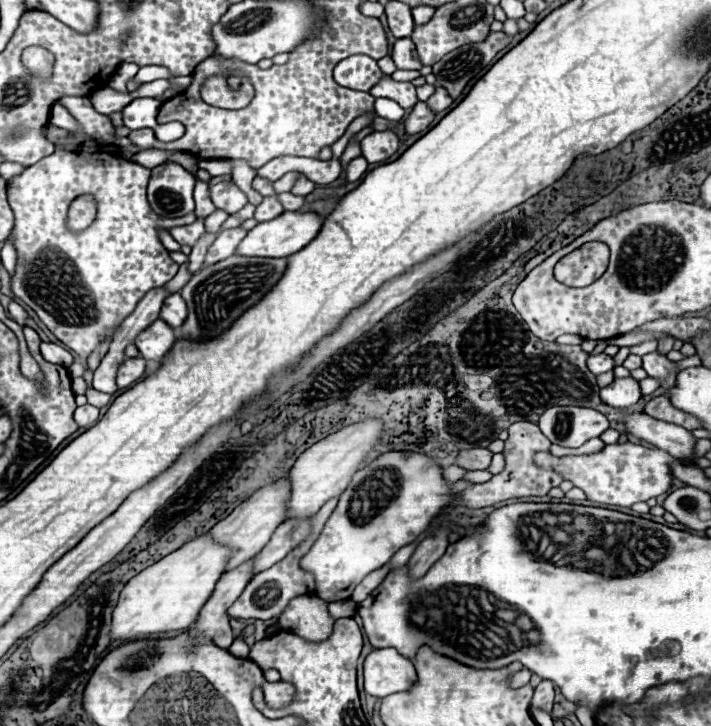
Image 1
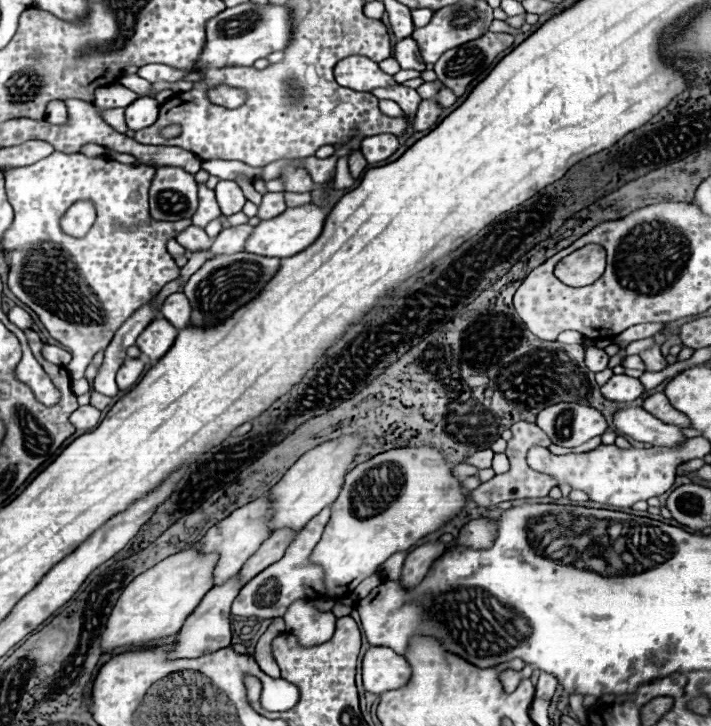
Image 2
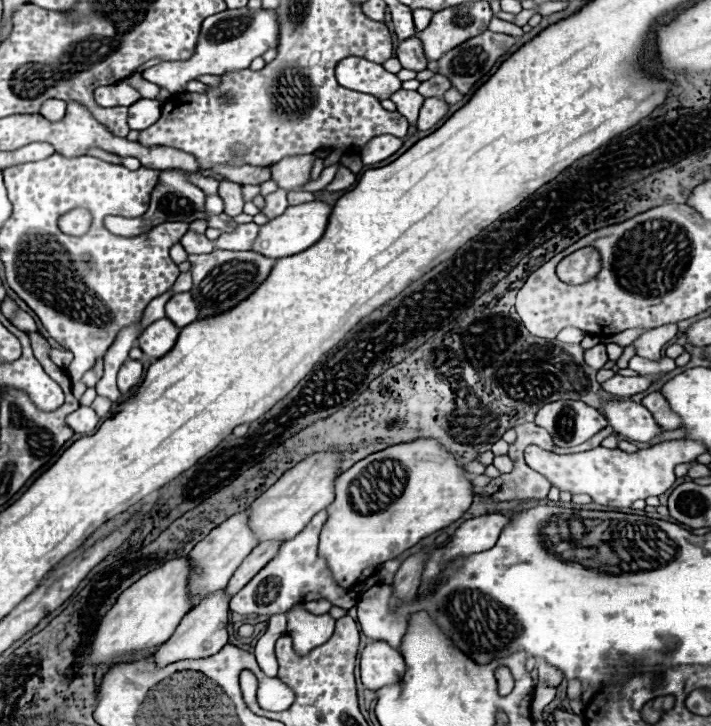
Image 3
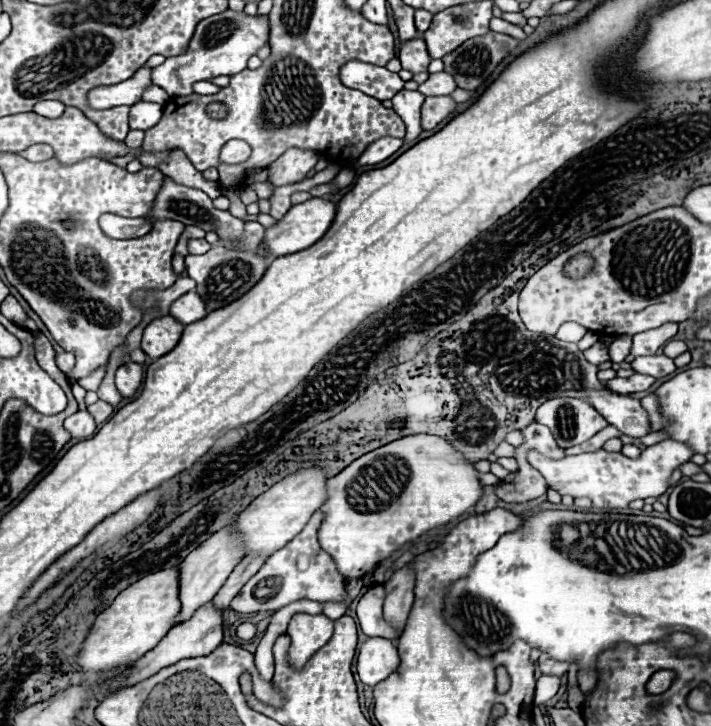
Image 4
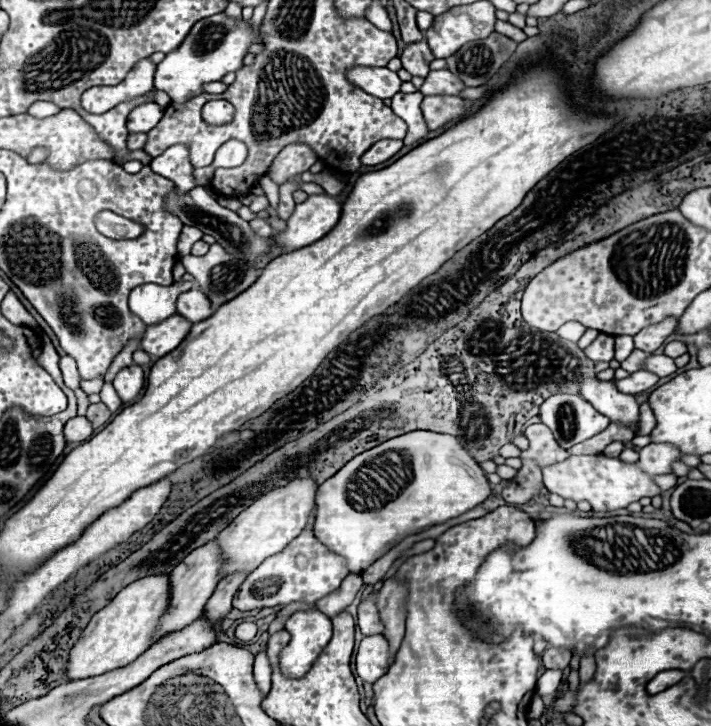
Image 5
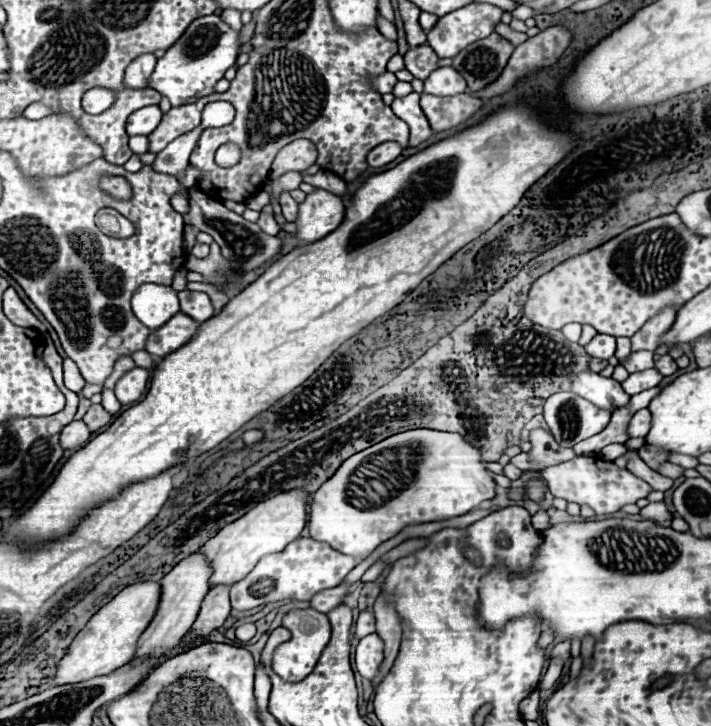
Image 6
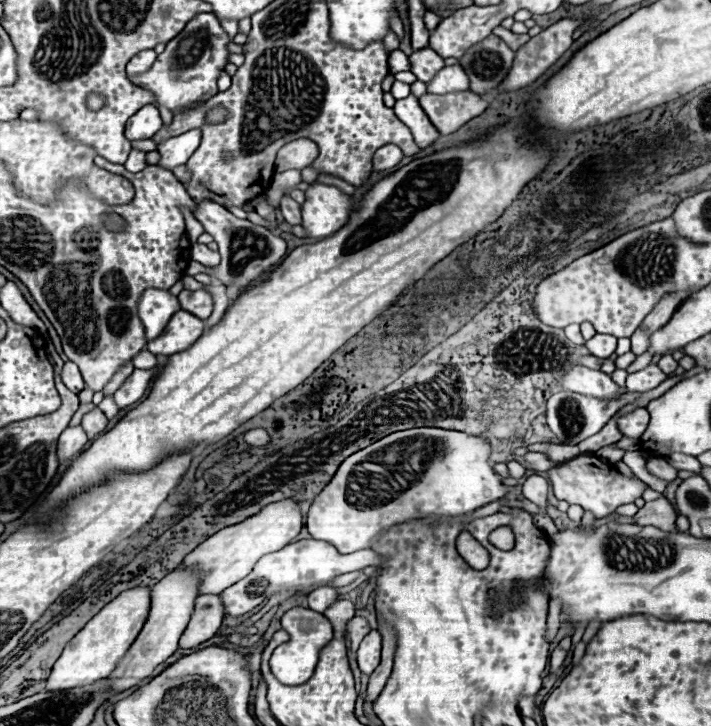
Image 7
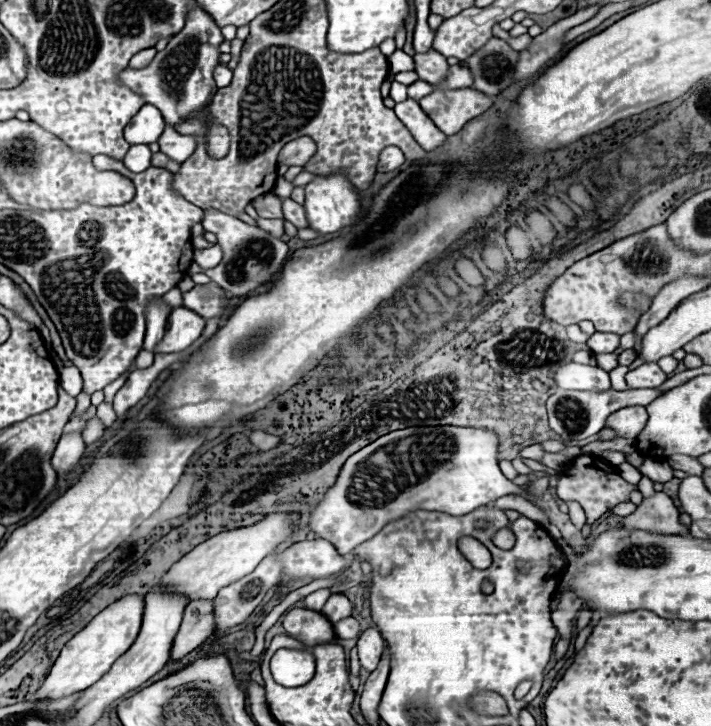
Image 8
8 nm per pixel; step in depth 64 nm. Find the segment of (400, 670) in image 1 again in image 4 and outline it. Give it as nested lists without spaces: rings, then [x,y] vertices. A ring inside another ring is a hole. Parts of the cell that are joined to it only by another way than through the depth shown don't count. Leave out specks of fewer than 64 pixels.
[[[368,638],[358,654],[358,676],[366,686],[386,680],[400,664],[396,646],[386,638]]]

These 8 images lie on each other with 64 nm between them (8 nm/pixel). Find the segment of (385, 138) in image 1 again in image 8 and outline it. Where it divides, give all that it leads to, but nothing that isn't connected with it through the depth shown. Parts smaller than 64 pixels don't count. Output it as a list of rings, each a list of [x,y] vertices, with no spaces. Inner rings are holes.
[[[390,146],[390,148],[382,150],[382,154],[378,158],[378,172],[392,172],[402,164],[404,164],[402,150],[398,150],[396,146]]]

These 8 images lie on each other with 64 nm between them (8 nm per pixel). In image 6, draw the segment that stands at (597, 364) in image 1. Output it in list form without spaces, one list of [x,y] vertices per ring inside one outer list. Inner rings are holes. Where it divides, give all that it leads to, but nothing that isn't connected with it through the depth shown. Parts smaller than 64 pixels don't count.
[[[598,334],[598,336],[594,336],[584,348],[586,348],[586,352],[588,352],[592,358],[608,360],[608,358],[614,356],[616,338],[610,338],[608,334]]]

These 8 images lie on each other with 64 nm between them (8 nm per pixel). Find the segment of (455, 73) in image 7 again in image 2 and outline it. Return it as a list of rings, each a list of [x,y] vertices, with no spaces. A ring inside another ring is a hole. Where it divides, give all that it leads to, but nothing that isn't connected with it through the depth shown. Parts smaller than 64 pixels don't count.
[[[436,80],[436,82],[424,82],[424,84],[418,88],[418,94],[420,94],[422,100],[430,100],[430,98],[434,98],[434,96],[438,94],[440,88],[444,88],[444,86],[442,86],[442,82],[438,82],[438,80]]]

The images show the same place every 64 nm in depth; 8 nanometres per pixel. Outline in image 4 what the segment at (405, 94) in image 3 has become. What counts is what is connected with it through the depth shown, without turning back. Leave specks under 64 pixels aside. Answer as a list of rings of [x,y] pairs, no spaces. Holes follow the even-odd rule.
[[[400,90],[394,98],[392,98],[392,104],[394,104],[394,110],[396,114],[406,122],[408,126],[408,134],[404,140],[414,140],[420,136],[422,128],[420,128],[420,106],[424,102],[424,94],[418,94],[416,90]]]

